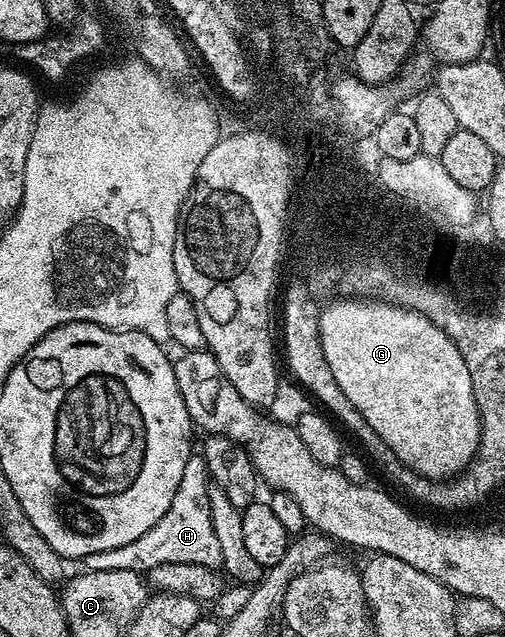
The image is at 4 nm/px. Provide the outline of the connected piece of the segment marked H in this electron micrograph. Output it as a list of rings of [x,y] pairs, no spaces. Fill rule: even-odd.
[[[191,455],[184,463],[184,475],[180,475],[180,487],[172,495],[172,507],[164,511],[164,519],[156,523],[140,539],[112,551],[100,551],[84,559],[89,571],[120,571],[137,569],[149,571],[164,563],[192,563],[193,565],[221,566],[220,542],[212,532],[212,511],[208,507],[208,491],[211,487],[210,472],[201,456]]]

